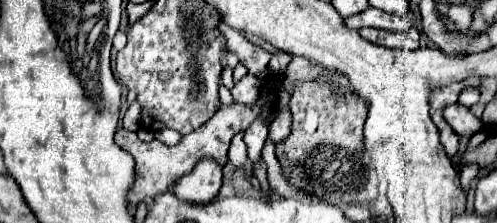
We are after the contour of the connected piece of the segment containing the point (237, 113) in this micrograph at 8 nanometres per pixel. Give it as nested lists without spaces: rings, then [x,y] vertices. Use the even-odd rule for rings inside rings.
[[[258,100],[252,108],[246,108],[246,106],[236,104],[236,102],[232,102],[230,106],[222,104],[220,110],[202,128],[198,128],[192,134],[182,136],[182,140],[176,146],[160,144],[160,140],[152,140],[152,142],[144,144],[144,142],[138,140],[138,136],[134,132],[128,132],[128,130],[120,128],[116,132],[114,140],[116,140],[116,144],[122,150],[126,150],[128,154],[132,154],[134,162],[136,162],[136,178],[134,178],[134,184],[132,184],[132,188],[128,192],[128,202],[130,204],[140,204],[144,200],[152,200],[156,194],[166,192],[182,174],[188,174],[194,168],[194,164],[200,158],[204,158],[204,156],[214,158],[220,166],[224,166],[232,138],[238,132],[244,132],[258,118],[260,106],[262,106],[262,100]]]

